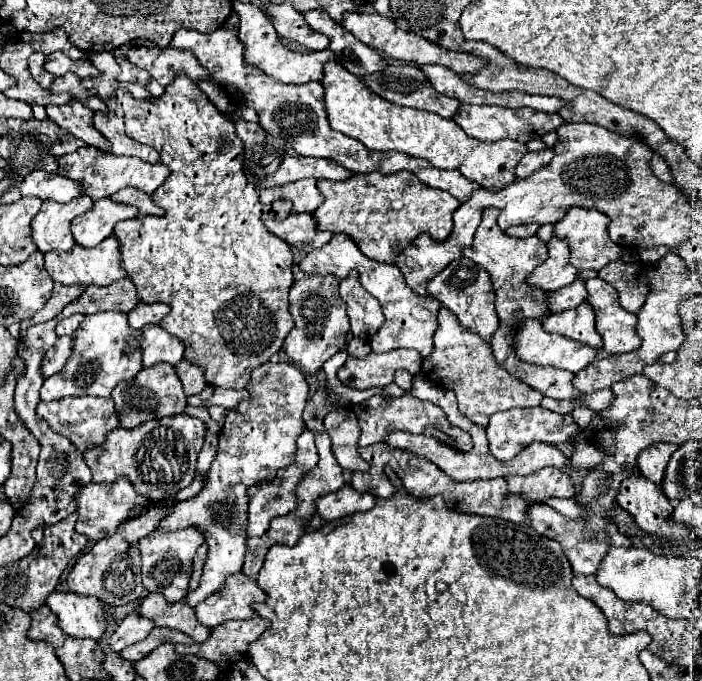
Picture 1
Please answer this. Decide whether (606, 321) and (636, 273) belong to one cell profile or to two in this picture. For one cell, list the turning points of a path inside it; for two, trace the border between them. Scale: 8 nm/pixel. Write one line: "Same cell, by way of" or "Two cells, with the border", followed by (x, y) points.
Two cells, with the border (598, 277), (617, 290), (619, 302), (625, 310), (637, 315)

